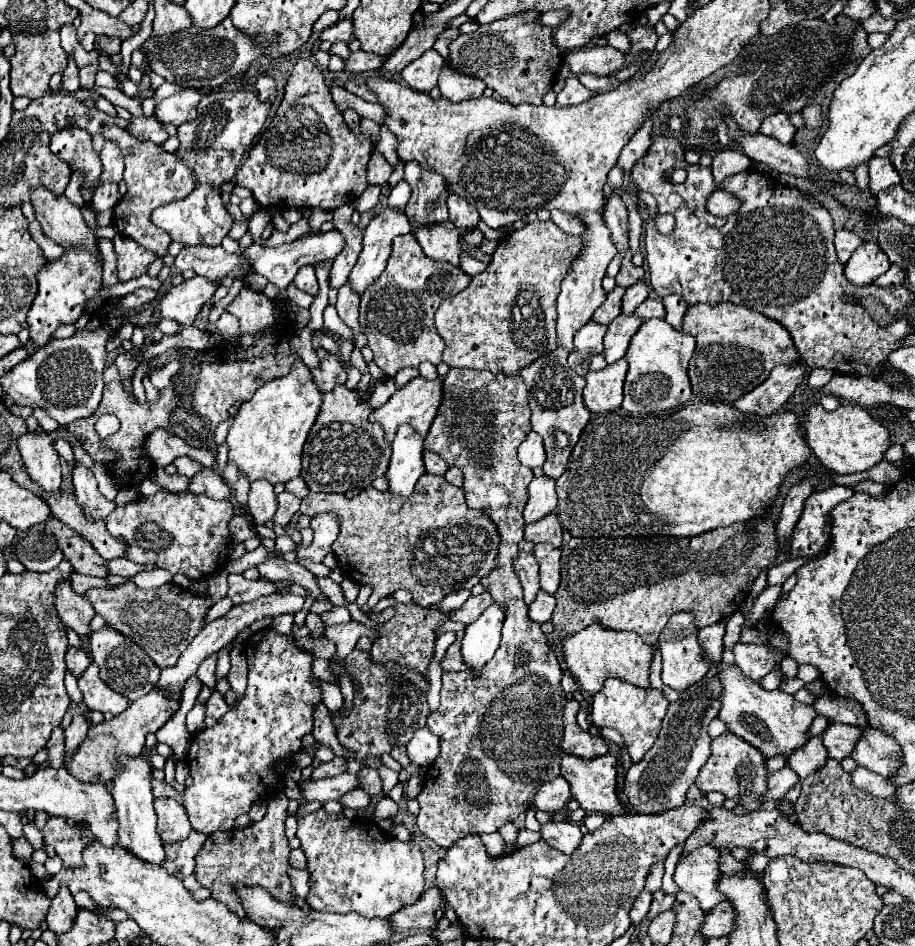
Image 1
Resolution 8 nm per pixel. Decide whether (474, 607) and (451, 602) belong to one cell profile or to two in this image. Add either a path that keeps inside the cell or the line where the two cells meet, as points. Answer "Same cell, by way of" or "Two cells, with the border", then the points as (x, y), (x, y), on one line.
Two cells, with the border (446, 613), (457, 611), (473, 596)

